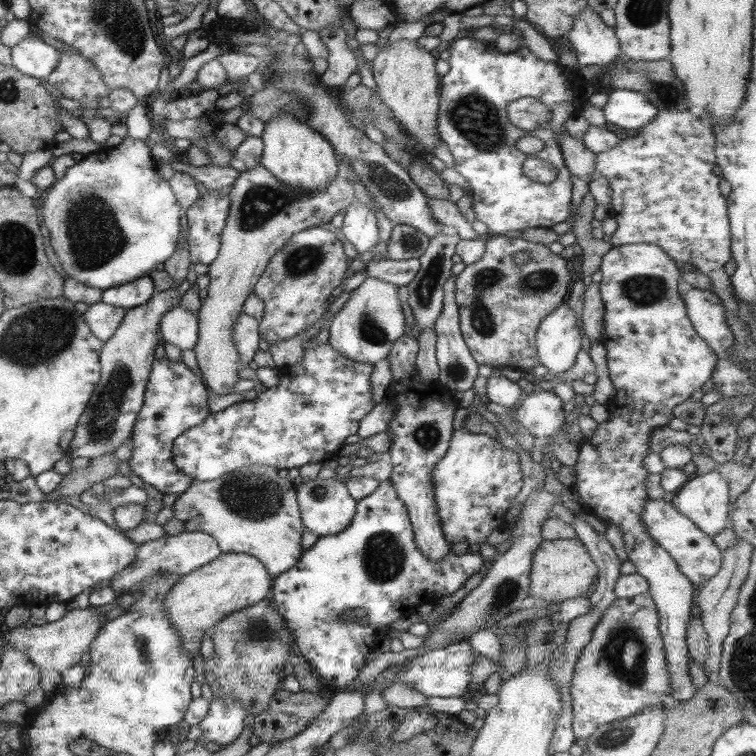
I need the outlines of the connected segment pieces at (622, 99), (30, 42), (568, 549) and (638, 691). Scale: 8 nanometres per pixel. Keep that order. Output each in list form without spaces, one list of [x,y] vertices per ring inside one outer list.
[[[623,88],[612,90],[602,108],[606,122],[625,130],[635,130],[649,124],[657,111],[658,108],[645,98],[645,94]]]
[[[27,34],[20,42],[9,48],[11,65],[21,74],[45,80],[52,68],[57,66],[57,49],[41,39]]]
[[[579,539],[542,540],[532,556],[527,604],[543,607],[545,602],[555,604],[561,600],[585,596],[589,585],[595,583],[596,580],[597,566]]]
[[[647,591],[633,598],[616,598],[602,612],[572,671],[572,732],[579,743],[603,724],[636,716],[649,706],[672,703],[670,677],[658,628],[657,611]]]

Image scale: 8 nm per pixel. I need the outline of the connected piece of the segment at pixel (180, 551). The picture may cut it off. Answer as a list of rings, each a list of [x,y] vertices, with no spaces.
[[[183,531],[173,536],[163,536],[154,540],[148,540],[137,545],[135,560],[127,565],[123,570],[116,572],[109,578],[107,586],[115,591],[116,596],[131,591],[139,581],[145,577],[151,577],[155,571],[165,571],[180,575],[187,574],[203,564],[217,558],[221,554],[219,545],[213,537],[199,531]]]

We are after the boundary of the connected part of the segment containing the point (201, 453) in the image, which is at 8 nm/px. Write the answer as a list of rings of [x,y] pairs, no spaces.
[[[328,342],[303,351],[299,363],[279,370],[279,383],[257,394],[248,404],[235,403],[209,415],[199,425],[175,437],[172,462],[193,481],[209,481],[251,464],[269,465],[277,470],[299,468],[303,464],[327,462],[336,457],[343,440],[358,430],[359,421],[375,404],[371,399],[369,376],[372,364],[349,360],[333,350]]]

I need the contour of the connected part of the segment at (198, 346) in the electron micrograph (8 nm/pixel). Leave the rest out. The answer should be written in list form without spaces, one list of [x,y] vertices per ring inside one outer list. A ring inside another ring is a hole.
[[[261,165],[249,171],[238,173],[238,178],[229,187],[229,190],[229,213],[220,235],[217,257],[207,266],[209,284],[206,289],[206,299],[203,300],[198,311],[198,334],[195,346],[192,348],[206,389],[218,395],[231,393],[231,388],[239,380],[237,370],[241,362],[239,362],[239,354],[233,346],[233,325],[237,316],[242,313],[244,300],[249,292],[252,292],[269,259],[289,241],[293,234],[309,227],[329,223],[339,210],[349,207],[355,200],[350,182],[339,174],[327,182],[322,190],[307,191],[306,194],[302,194],[301,190],[290,188],[283,182],[276,180]]]

